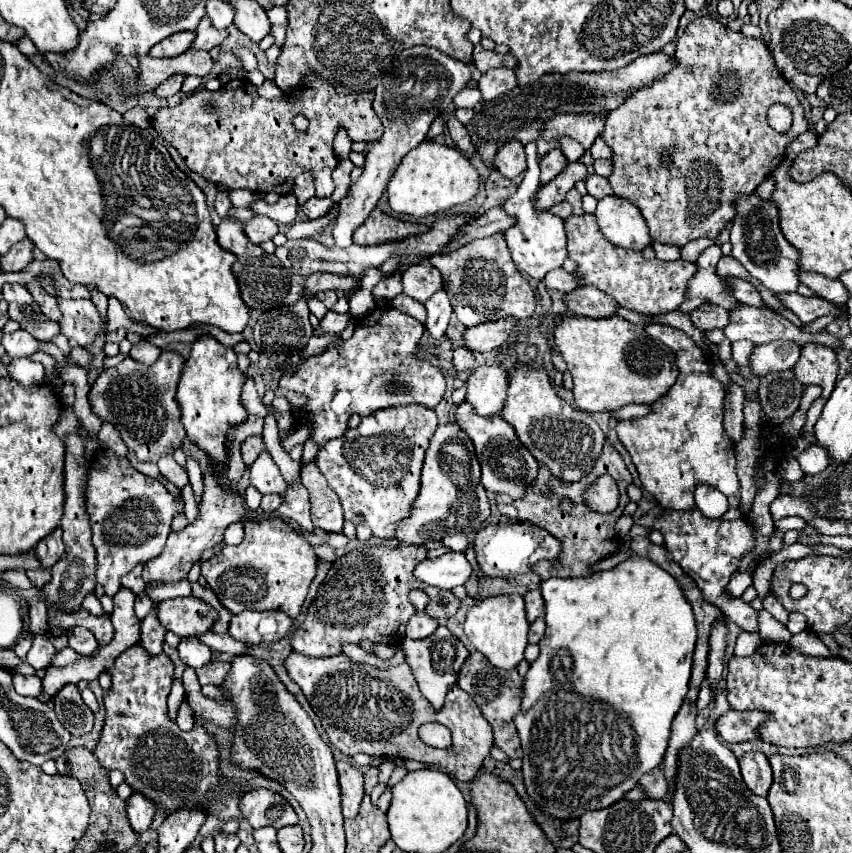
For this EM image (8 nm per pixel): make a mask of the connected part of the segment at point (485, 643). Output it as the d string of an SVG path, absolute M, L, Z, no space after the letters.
M518 594L508 596L494 596L484 598L472 606L468 612L468 618L464 622L464 632L470 640L470 644L482 652L496 668L500 670L514 670L524 660L524 650L528 646L528 620L526 620L526 608L524 598Z

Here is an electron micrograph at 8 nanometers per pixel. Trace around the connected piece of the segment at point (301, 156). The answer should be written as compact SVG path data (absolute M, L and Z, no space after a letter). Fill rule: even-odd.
M230 80L216 92L196 90L174 108L160 108L156 116L152 118L152 126L168 144L172 144L180 152L180 156L184 158L186 166L192 172L204 176L206 180L214 184L222 184L232 190L246 188L256 194L266 194L266 192L290 194L296 176L310 170L316 176L316 196L330 198L334 192L332 172L338 166L338 158L334 156L334 150L332 150L332 140L336 136L336 130L342 126L346 128L352 142L366 142L366 144L376 142L382 136L382 122L372 108L372 100L374 100L374 92L340 96L332 88L332 84L328 84L326 80L318 80L306 86L304 96L300 98L284 96L284 100L266 100L256 92L256 86L250 80ZM206 100L214 104L212 114L206 114L202 110L202 104ZM296 116L308 118L310 124L306 130L294 128L292 120Z

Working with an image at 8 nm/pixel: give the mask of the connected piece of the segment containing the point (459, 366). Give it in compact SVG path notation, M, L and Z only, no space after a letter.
M458 346L456 350L454 350L454 366L456 366L456 370L458 372L464 372L464 370L472 370L474 366L476 366L476 360L474 360L474 354L468 350L468 348L464 348L464 346Z

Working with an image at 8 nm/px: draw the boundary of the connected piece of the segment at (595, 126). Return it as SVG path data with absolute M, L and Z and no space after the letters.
M562 112L562 114L556 114L552 120L548 120L548 124L544 124L544 132L540 132L540 136L544 140L570 136L588 150L594 144L594 140L600 136L600 132L604 130L604 122L606 122L606 116L602 112L600 114Z

